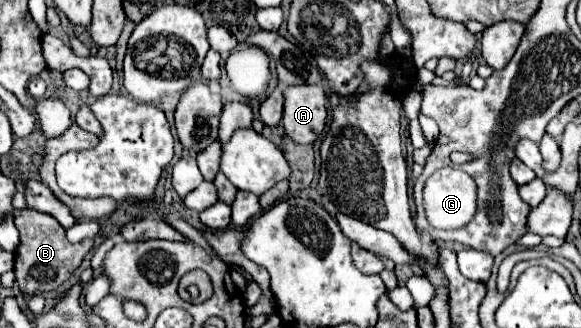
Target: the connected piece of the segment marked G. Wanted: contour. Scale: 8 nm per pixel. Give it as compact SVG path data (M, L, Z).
M451 166L437 170L425 182L423 198L425 198L425 214L427 214L429 224L435 228L443 228L443 230L465 226L473 218L473 212L477 210L477 196L475 196L473 178L469 174L465 174L463 170L451 168Z

